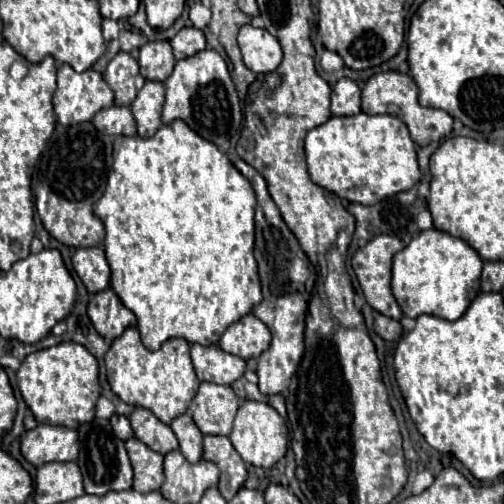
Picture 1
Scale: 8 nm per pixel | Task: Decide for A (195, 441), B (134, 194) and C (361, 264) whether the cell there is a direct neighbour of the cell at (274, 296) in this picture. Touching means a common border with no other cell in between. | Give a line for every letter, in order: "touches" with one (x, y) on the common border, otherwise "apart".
A: apart
B: touches (252, 190)
C: apart

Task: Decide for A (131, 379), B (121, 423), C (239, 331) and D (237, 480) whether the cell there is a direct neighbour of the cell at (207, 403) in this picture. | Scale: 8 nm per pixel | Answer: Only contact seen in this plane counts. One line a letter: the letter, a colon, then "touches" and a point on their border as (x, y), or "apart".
A: touches (193, 396)
B: apart
C: apart
D: touches (216, 434)

